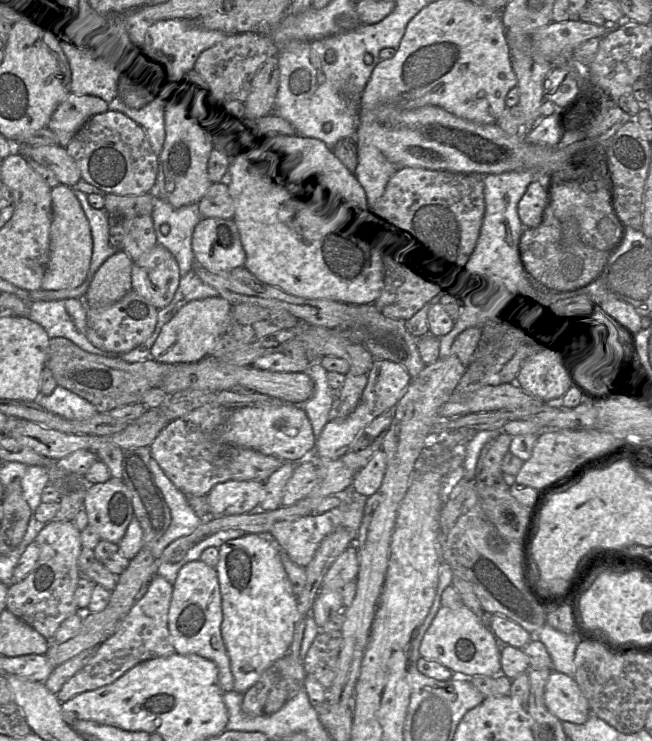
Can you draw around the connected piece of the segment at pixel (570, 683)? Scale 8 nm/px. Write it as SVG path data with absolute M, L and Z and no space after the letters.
M552 671L545 689L544 701L547 709L561 722L584 724L590 717L588 701L574 677Z

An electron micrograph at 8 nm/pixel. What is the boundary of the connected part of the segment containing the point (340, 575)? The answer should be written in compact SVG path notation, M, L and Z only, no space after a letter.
M355 546L344 550L329 567L323 578L322 589L343 590L351 581L356 581L359 571L358 554Z

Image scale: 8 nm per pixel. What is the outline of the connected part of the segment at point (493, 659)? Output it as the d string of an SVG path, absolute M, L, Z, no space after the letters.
M465 605L458 609L441 606L419 647L422 658L447 667L455 676L496 676L501 673L502 645L489 628Z

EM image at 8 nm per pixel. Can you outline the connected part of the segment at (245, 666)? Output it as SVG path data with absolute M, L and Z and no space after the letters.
M246 533L230 540L219 548L219 561L215 567L222 598L223 621L221 626L234 678L233 691L245 694L262 673L276 660L283 657L293 641L295 625L299 619L296 596L281 560L281 550L264 535Z

